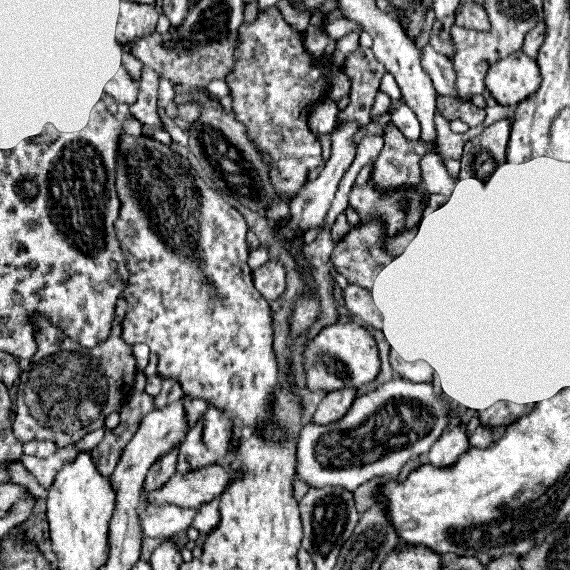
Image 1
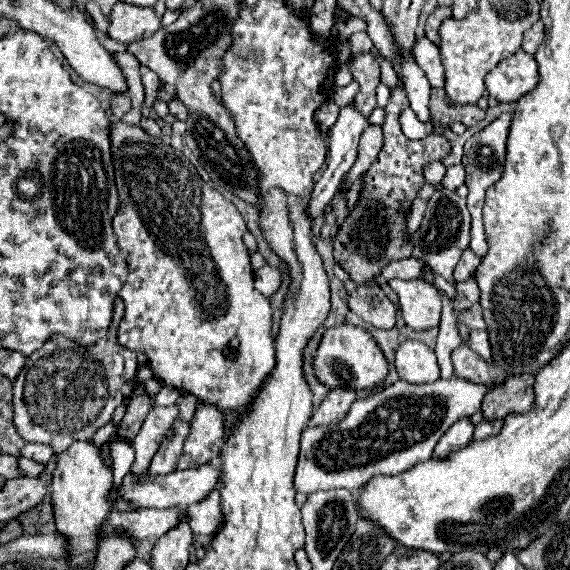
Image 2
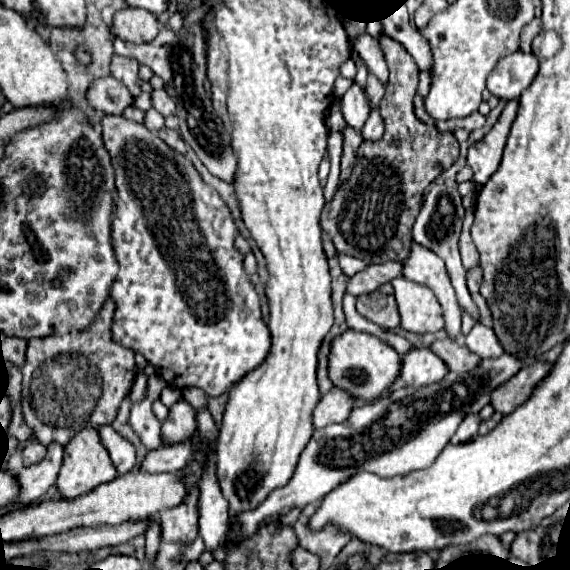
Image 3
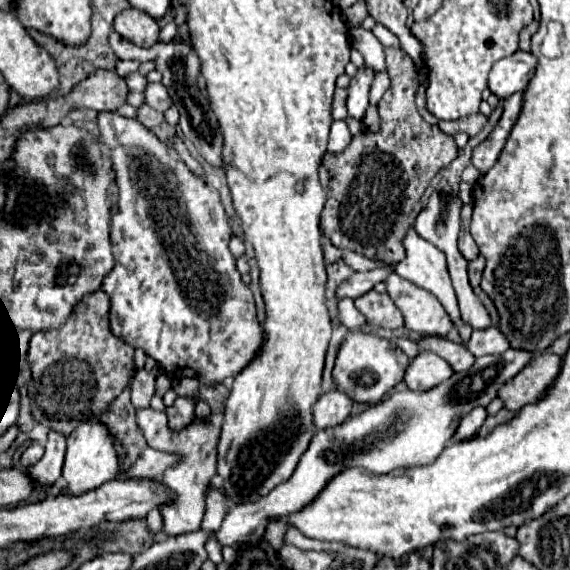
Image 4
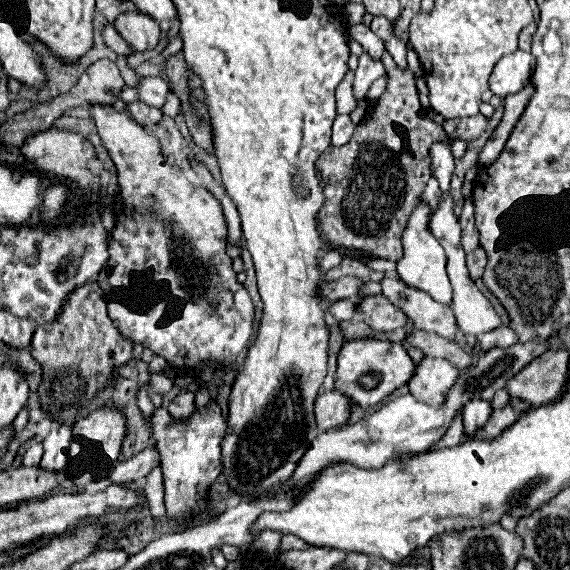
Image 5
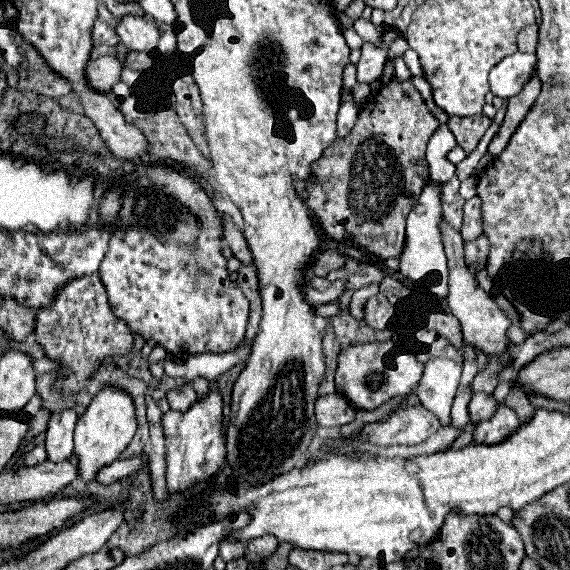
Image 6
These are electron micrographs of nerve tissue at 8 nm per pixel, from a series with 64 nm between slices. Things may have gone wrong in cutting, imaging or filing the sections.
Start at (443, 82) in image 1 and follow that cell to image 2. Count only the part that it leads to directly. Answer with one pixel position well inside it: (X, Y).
(428, 56)

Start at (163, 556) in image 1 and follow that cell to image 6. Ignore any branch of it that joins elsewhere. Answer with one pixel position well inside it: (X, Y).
(195, 438)

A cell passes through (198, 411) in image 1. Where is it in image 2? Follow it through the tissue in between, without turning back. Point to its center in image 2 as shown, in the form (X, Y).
(187, 403)

